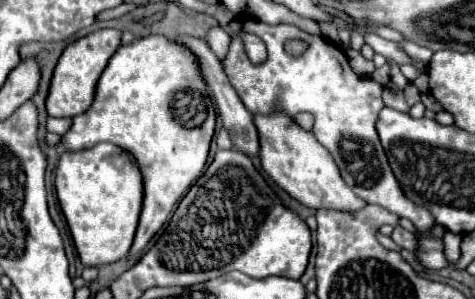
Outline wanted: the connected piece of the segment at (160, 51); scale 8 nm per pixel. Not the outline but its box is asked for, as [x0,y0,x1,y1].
[61,35,215,255]

